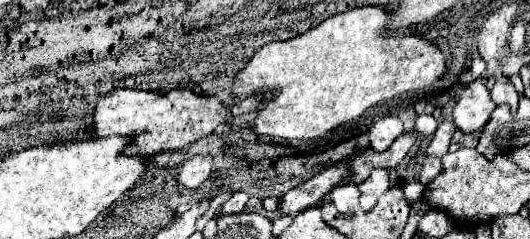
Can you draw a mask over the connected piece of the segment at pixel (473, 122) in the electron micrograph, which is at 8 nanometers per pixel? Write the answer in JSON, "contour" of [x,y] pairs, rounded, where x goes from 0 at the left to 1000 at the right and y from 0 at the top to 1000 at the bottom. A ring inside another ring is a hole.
{"contour":[[[919,326],[892,335],[866,402],[855,452],[855,510],[870,552],[904,552],[923,510],[926,469],[934,460],[934,427],[915,360]]]}

